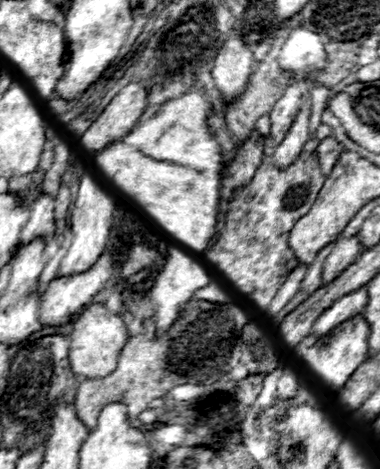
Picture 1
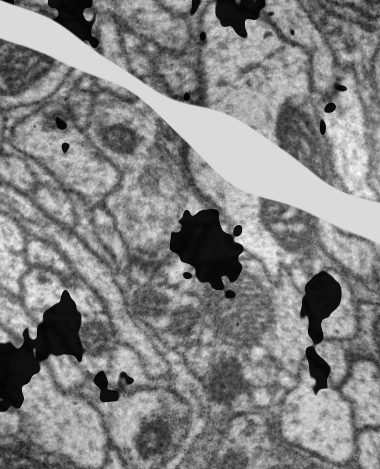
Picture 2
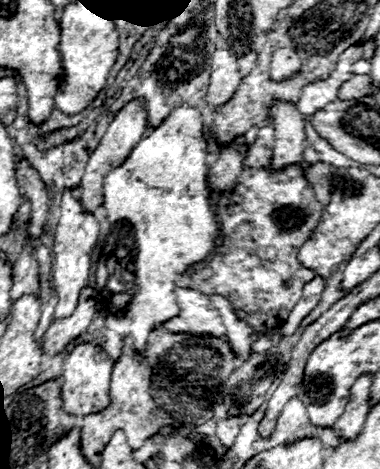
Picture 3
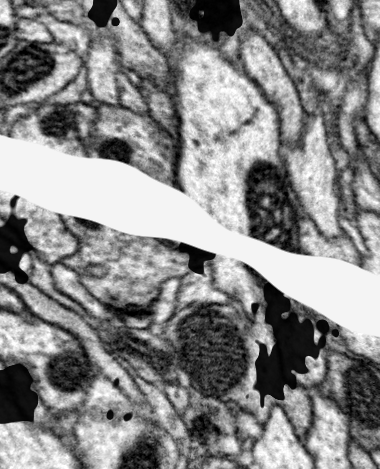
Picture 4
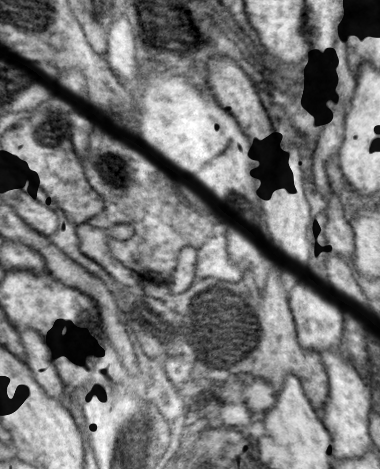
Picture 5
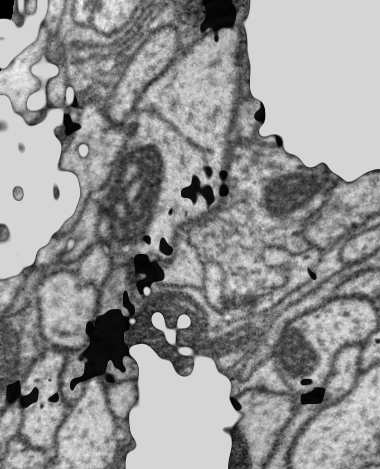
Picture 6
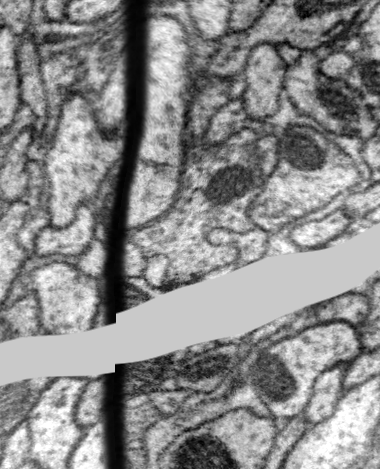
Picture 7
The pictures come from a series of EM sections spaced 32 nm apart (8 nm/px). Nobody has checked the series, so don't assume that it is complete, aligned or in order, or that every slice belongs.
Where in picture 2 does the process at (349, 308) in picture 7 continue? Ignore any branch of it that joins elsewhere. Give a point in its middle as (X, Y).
(38, 254)

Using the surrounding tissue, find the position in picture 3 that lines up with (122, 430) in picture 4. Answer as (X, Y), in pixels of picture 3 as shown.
(283, 453)

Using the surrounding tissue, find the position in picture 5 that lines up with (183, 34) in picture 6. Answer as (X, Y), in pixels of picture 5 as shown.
(197, 64)

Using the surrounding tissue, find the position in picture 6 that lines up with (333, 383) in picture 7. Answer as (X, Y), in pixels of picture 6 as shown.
(354, 356)

